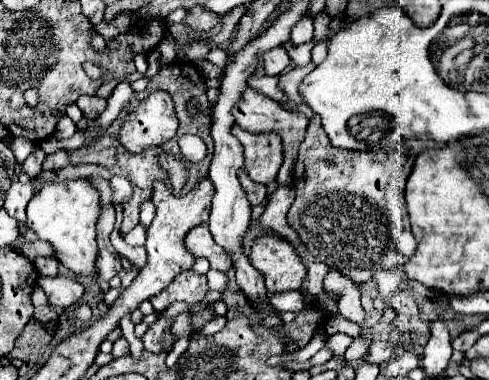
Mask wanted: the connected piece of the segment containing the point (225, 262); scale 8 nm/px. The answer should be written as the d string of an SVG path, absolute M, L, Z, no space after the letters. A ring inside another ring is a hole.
M206 225L194 227L186 235L184 245L194 255L194 259L200 259L200 257L208 259L210 261L210 269L216 269L216 271L222 271L222 273L232 269L232 261L230 261L228 253L214 241L214 237L210 235Z

